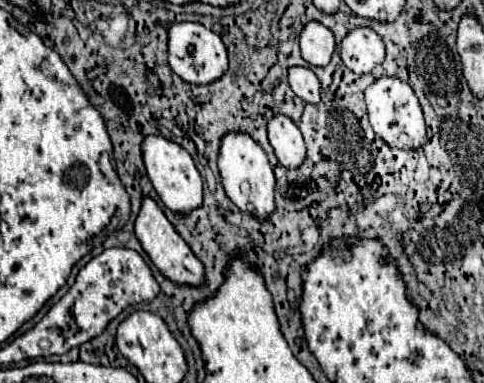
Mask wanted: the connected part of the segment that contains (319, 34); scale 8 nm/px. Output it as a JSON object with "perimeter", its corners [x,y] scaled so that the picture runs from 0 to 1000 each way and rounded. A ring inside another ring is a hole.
{"perimeter":[[[638,57],[622,84],[622,146],[651,178],[680,167],[692,131],[692,99],[680,73],[659,57]]]}

